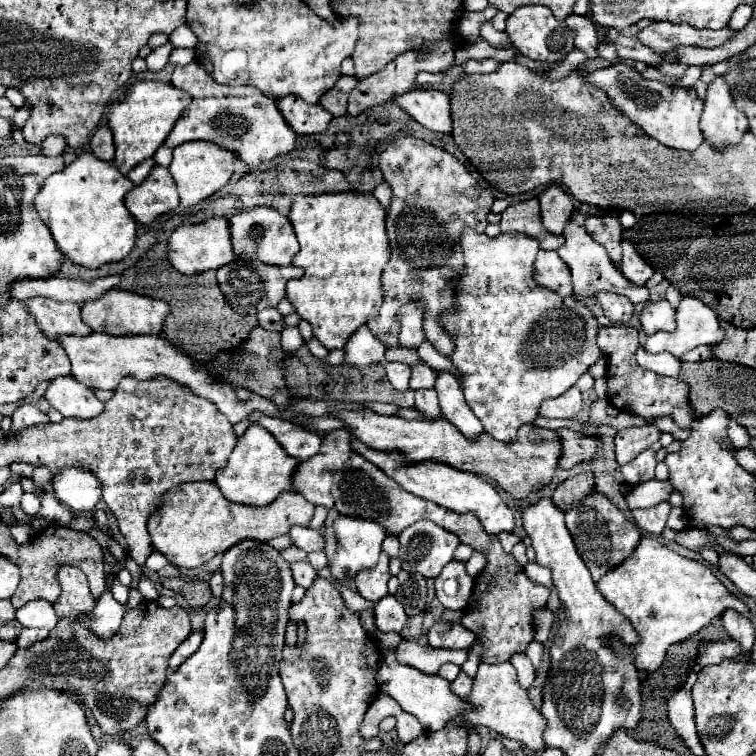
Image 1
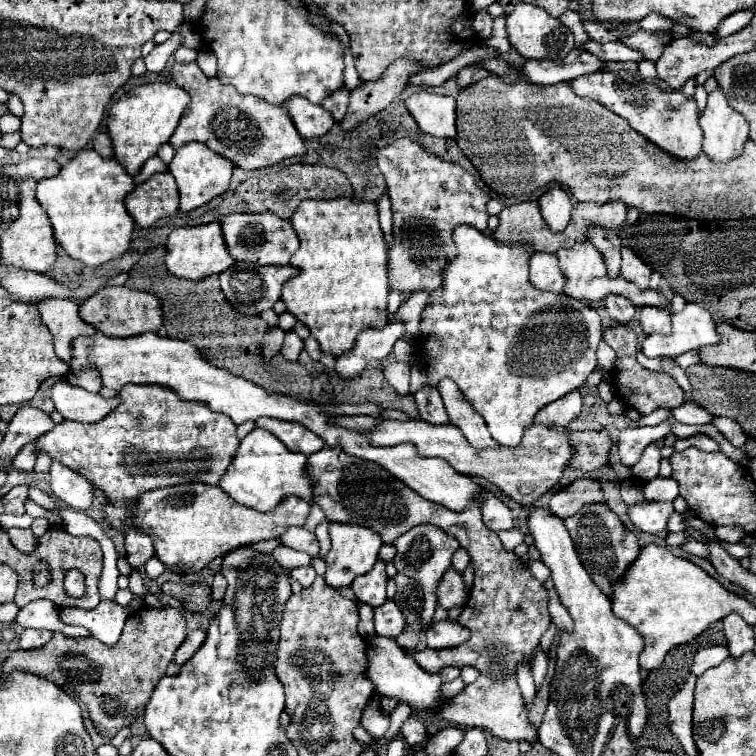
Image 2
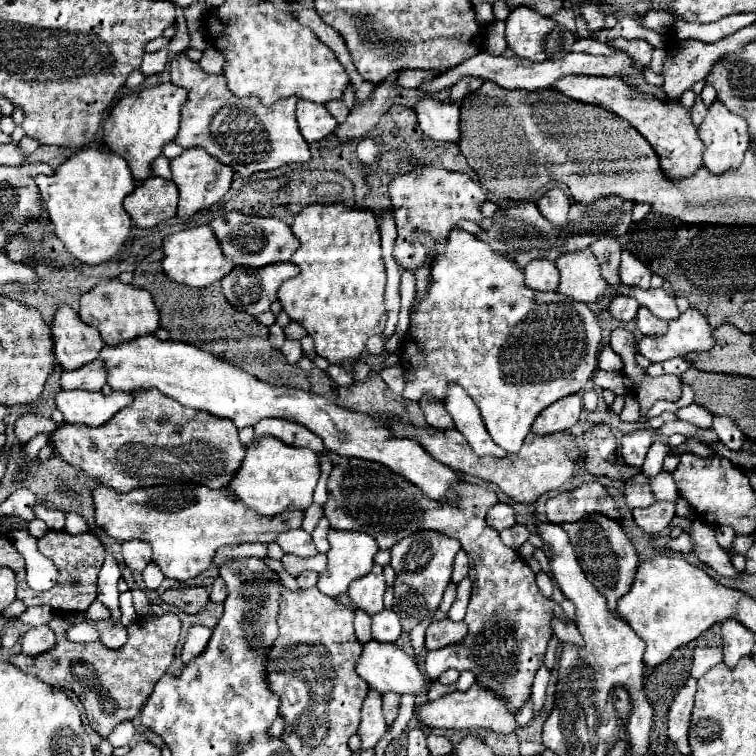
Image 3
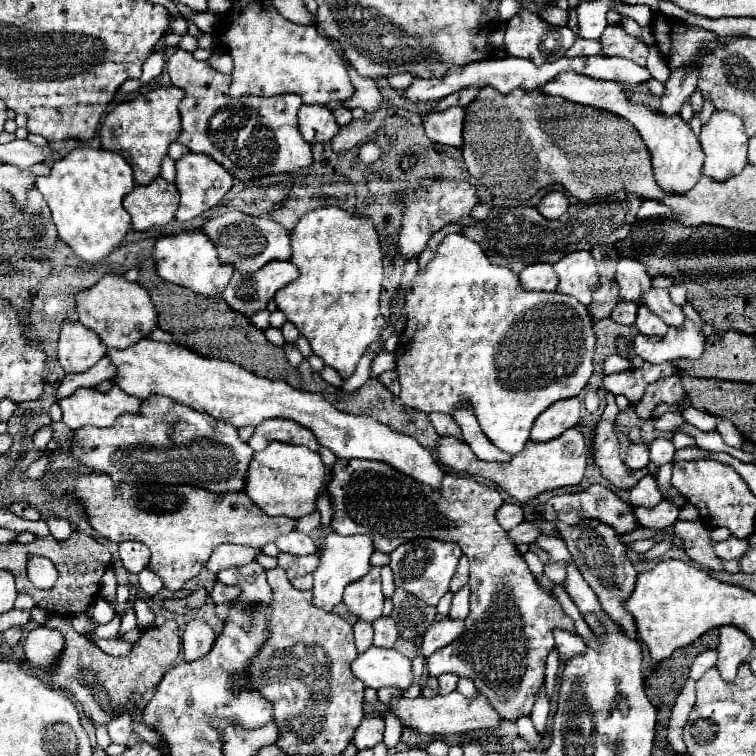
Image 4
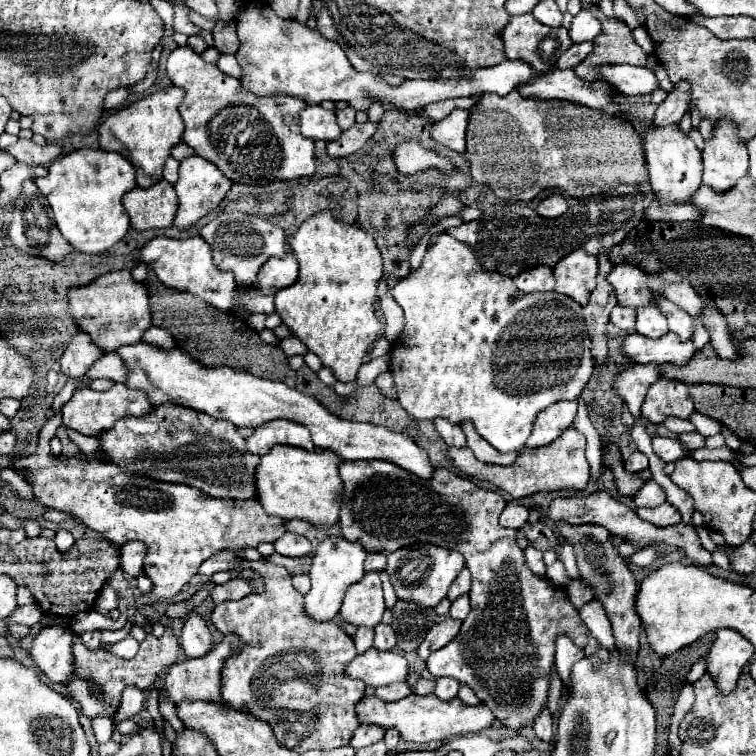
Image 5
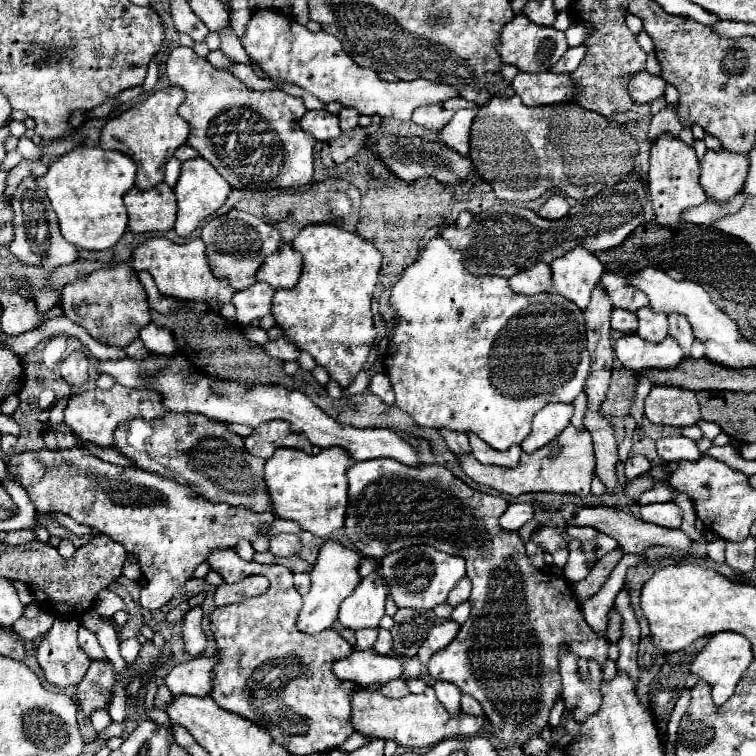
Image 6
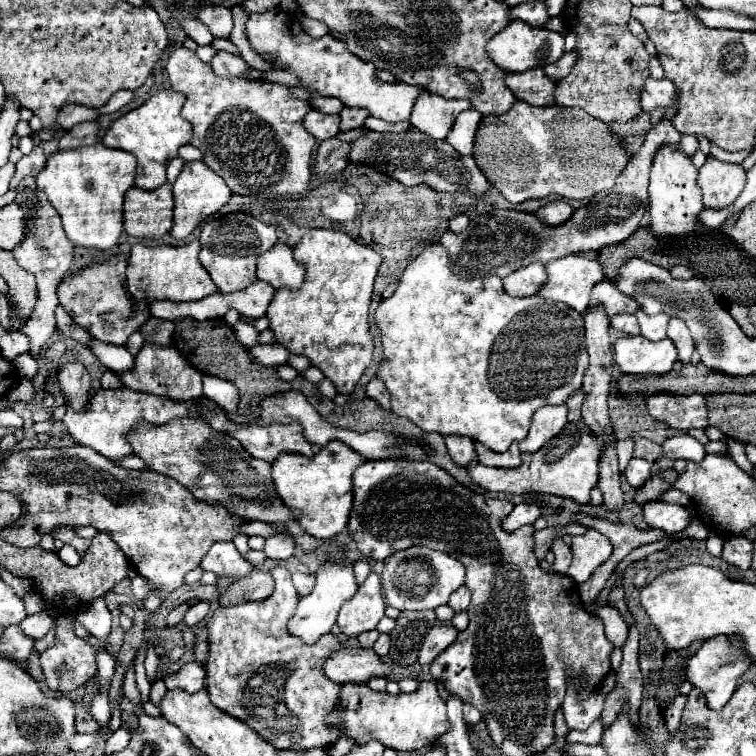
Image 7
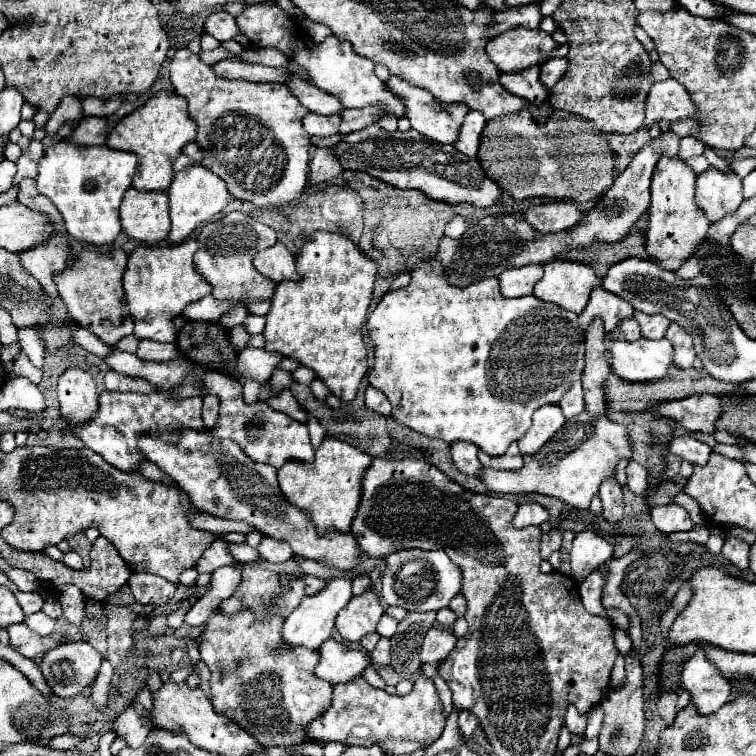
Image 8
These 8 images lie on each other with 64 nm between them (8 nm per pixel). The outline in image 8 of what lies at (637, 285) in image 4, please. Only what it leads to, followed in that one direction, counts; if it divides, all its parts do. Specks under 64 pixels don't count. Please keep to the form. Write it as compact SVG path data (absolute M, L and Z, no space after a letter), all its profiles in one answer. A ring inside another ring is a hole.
M600 286L590 294L590 302L586 310L578 316L578 324L582 324L582 330L586 334L590 322L600 318L604 324L604 332L610 334L618 330L618 322L632 318L632 314L634 314L634 308L628 302L624 302L622 298L618 298L616 294L610 294Z

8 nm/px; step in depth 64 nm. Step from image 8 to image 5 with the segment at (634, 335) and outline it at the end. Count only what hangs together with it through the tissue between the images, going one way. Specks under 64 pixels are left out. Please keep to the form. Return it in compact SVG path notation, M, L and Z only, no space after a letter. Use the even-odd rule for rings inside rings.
M616 306L610 314L610 322L614 326L618 326L624 332L634 332L634 324L636 324L636 308L628 308L628 306Z

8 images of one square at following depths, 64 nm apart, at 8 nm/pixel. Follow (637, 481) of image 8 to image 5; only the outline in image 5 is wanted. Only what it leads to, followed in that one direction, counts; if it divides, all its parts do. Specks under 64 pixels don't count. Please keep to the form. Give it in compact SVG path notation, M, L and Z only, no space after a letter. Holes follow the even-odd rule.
M634 452L626 462L624 462L624 468L628 472L642 472L648 468L648 458L642 454L642 452Z

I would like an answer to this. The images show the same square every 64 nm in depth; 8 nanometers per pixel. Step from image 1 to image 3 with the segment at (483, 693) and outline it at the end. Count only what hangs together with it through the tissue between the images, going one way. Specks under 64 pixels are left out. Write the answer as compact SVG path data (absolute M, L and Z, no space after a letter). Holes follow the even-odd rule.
M478 682L468 690L468 692L450 692L434 702L426 702L420 704L416 718L420 720L422 726L426 728L440 728L440 730L476 730L476 728L486 728L492 732L500 732L500 734L510 734L518 730L516 724L516 716L508 710L506 702L502 702L502 698L498 698L496 694L492 694L490 690L486 690L484 686L480 686Z

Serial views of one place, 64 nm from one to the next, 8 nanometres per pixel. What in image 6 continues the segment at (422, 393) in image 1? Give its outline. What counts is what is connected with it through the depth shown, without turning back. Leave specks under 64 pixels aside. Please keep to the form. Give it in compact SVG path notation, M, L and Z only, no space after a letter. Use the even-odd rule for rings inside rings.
M440 430L440 432L442 432L442 438L446 440L450 452L454 452L454 454L470 454L470 444L468 444L466 434L450 432L450 430Z

